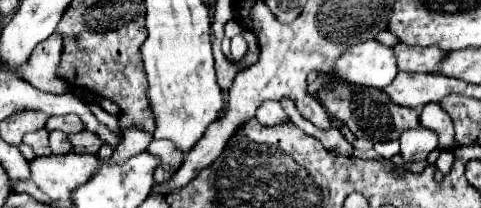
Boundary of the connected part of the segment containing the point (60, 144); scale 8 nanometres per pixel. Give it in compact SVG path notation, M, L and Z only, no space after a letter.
M50 134L50 148L52 154L68 154L70 144L66 140L66 134Z

